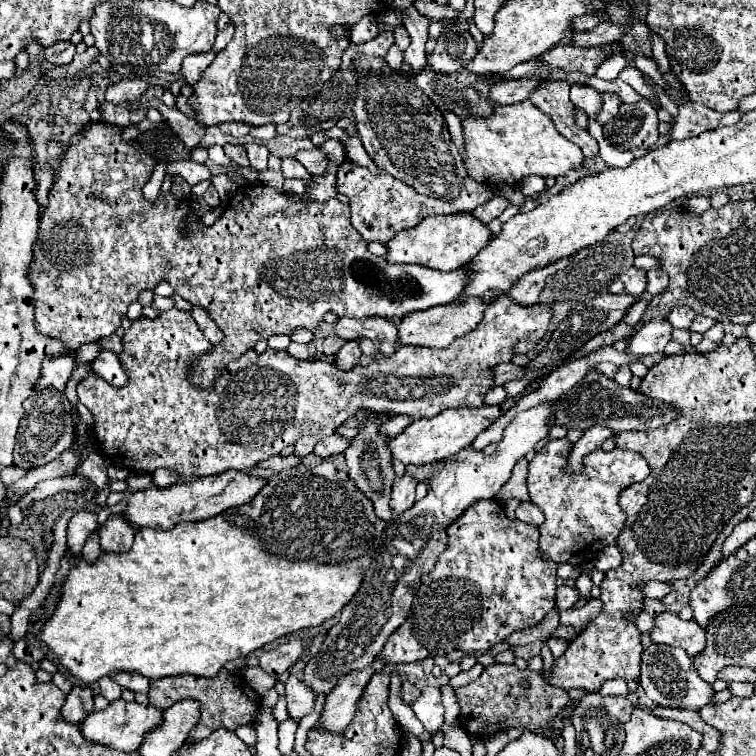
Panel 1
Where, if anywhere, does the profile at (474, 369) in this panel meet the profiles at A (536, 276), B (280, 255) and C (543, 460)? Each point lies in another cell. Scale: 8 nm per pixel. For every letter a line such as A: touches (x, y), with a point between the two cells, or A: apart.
A: touches (519, 303)
B: touches (219, 371)
C: apart

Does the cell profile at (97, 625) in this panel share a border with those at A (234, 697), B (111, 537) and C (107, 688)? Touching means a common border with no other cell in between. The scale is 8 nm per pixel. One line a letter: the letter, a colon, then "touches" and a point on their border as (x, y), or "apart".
A: touches (187, 674)
B: touches (123, 551)
C: touches (104, 677)

